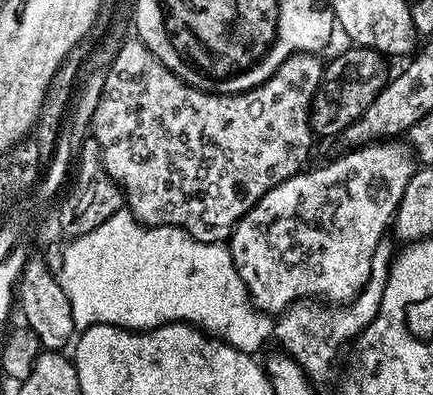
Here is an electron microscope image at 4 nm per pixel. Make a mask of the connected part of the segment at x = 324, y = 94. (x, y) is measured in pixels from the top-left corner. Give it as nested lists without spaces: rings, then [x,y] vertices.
[[[347,46],[340,56],[326,61],[323,69],[322,87],[317,89],[311,106],[311,131],[316,137],[337,138],[377,98],[377,94],[389,79],[384,53],[373,48]]]

